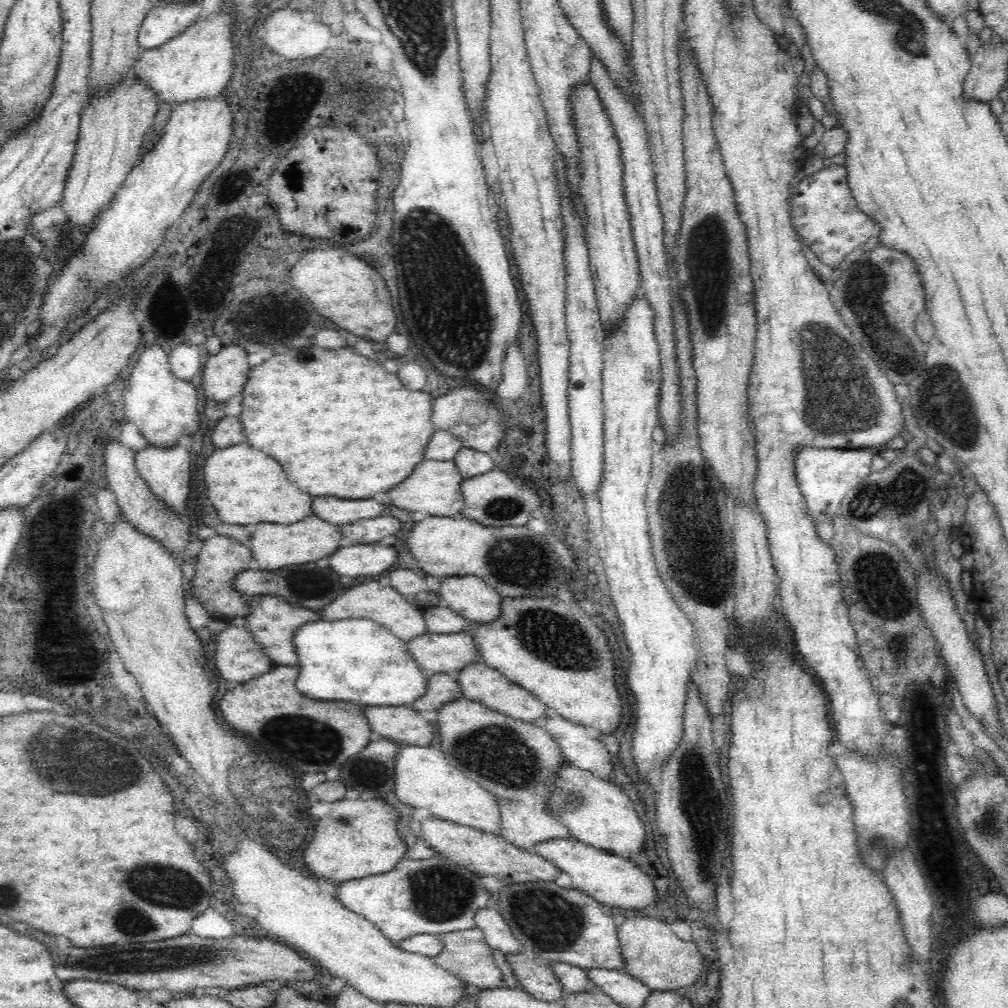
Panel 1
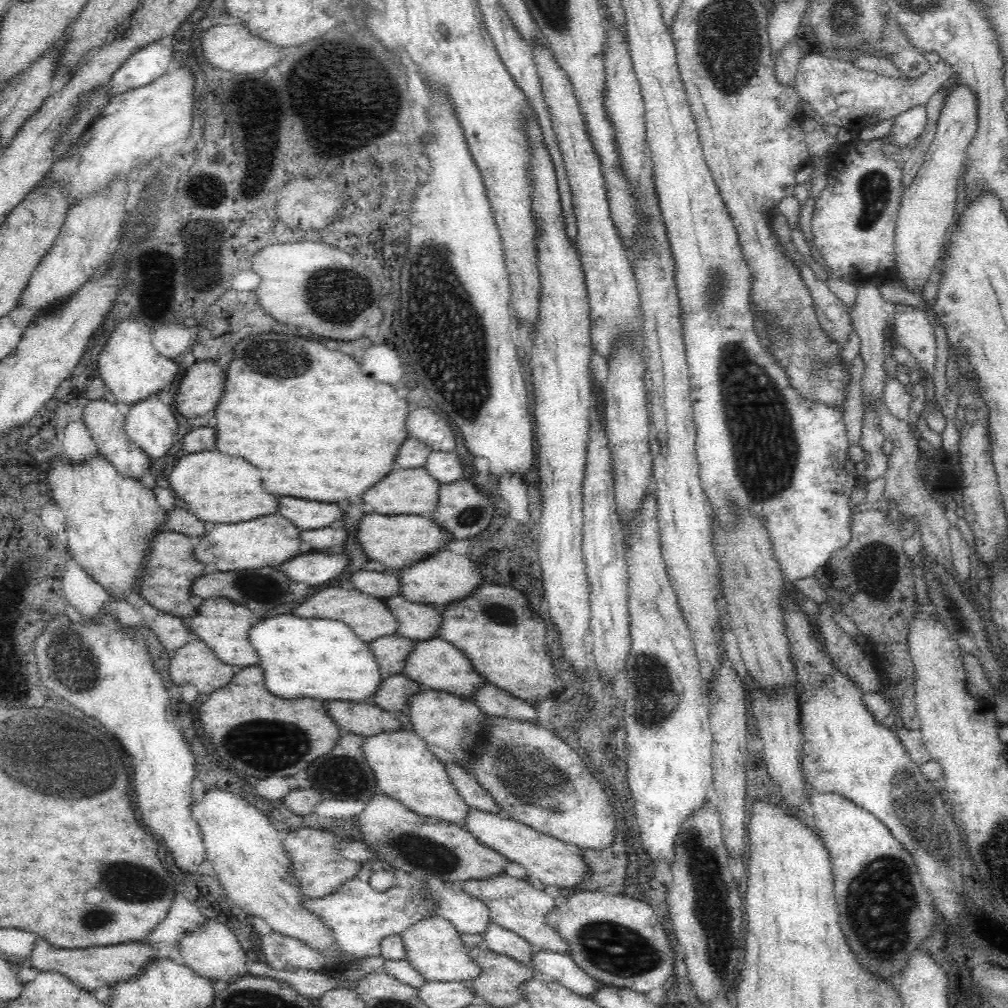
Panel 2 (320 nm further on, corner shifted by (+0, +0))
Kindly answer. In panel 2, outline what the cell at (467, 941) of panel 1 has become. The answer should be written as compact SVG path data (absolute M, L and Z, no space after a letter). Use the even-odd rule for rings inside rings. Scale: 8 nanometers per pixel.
M426 916L410 924L404 932L400 932L406 949L404 960L408 961L427 981L470 981L480 974L480 967L470 959L468 948L460 941L458 934L450 921L436 916Z

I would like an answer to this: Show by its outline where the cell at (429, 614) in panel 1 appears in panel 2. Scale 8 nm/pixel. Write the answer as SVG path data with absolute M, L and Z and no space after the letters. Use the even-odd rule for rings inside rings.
M401 594L390 596L383 600L386 607L388 607L388 611L395 616L398 622L395 632L396 635L402 635L402 637L412 639L413 641L426 640L432 638L436 634L436 630L440 628L440 609L435 605L412 602L406 600Z

